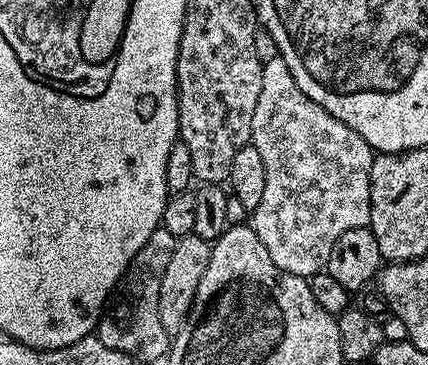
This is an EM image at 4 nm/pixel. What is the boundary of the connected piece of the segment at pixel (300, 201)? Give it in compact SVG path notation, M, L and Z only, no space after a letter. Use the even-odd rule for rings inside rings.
M281 57L263 63L261 96L257 96L257 108L253 111L250 145L261 152L261 161L265 163L265 193L253 212L253 228L279 270L310 279L311 275L326 267L333 244L337 244L345 232L362 226L370 227L369 184L375 154L363 137L353 132L353 128L325 112L325 108L309 100L309 96L297 88L293 72L289 72Z

